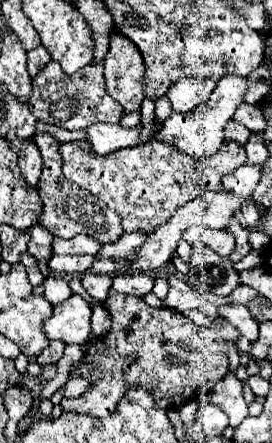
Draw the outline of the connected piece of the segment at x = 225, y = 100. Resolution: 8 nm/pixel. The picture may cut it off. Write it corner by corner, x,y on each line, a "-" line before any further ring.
226,75
224,79
218,81
212,97
208,103
196,107
192,113
186,115
178,115
172,113
158,129
158,141
168,143
172,147
176,147
178,151
194,157
194,159
208,159
210,155
214,155
222,143
224,143
224,127
226,123
232,119
236,107
242,103
242,97
248,89
248,83
244,77
236,77
236,75

